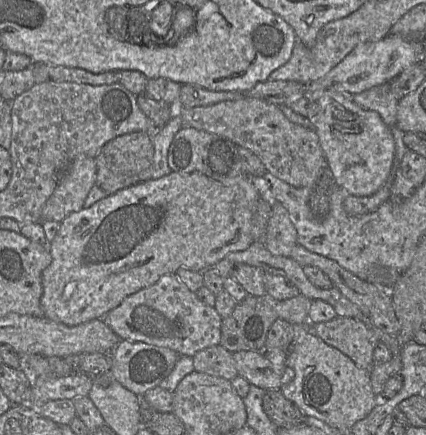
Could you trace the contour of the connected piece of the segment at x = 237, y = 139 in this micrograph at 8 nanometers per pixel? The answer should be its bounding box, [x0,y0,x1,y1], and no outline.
[173,97,328,187]

